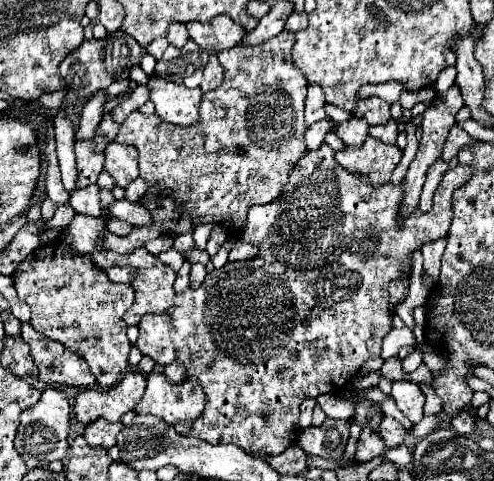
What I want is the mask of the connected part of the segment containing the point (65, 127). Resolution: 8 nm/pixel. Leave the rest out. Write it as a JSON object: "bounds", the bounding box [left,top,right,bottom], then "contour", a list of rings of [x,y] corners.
{"bounds":[54,113,76,193],"contour":[[[60,113],[54,119],[54,125],[56,125],[56,129],[54,129],[56,131],[56,155],[58,155],[58,163],[60,163],[60,171],[62,171],[62,183],[64,183],[66,191],[70,193],[76,183],[74,127],[64,113]]]}

